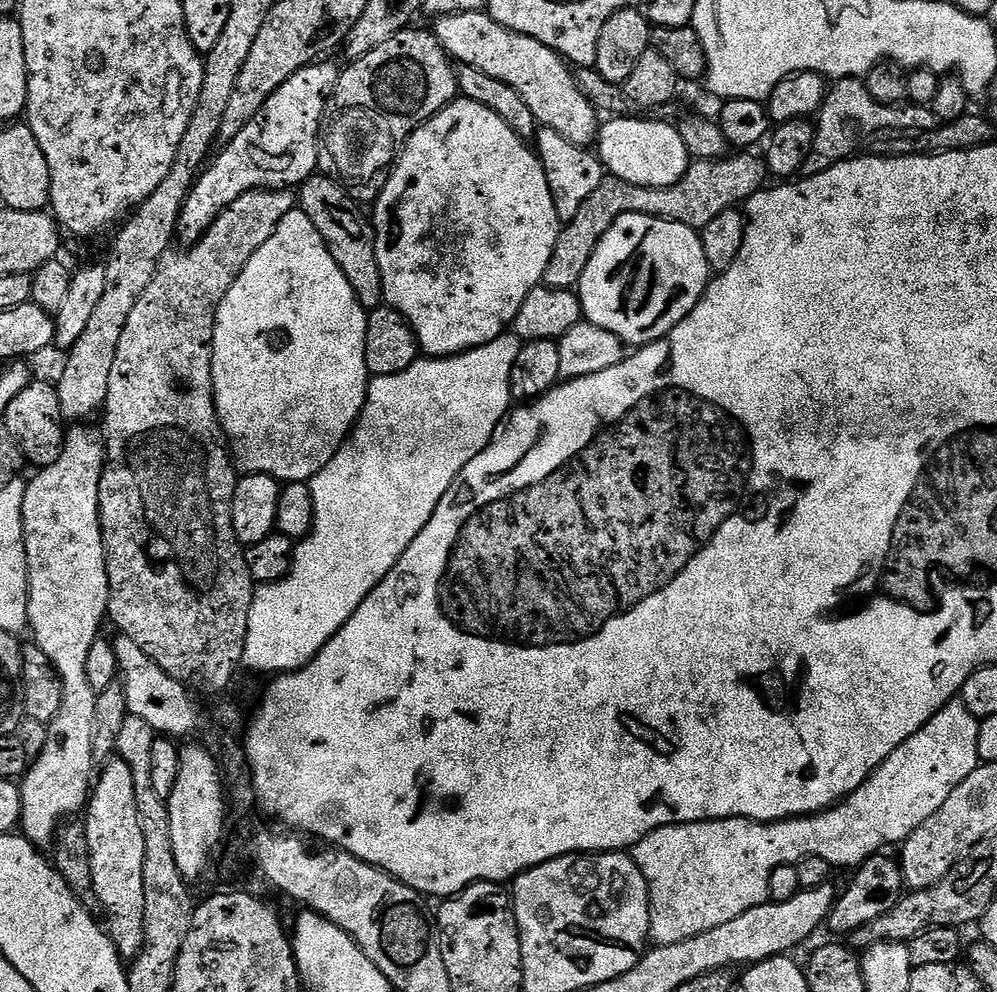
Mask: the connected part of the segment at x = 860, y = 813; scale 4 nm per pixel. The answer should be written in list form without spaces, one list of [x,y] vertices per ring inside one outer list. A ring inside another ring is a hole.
[[[963,699],[951,700],[942,710],[938,710],[938,714],[934,714],[934,718],[930,718],[930,722],[926,722],[926,726],[922,726],[922,730],[918,730],[918,734],[914,734],[914,738],[902,742],[902,746],[898,746],[898,750],[894,750],[894,754],[890,754],[890,758],[886,758],[886,762],[882,762],[882,766],[876,768],[872,777],[862,786],[858,786],[858,790],[851,792],[835,808],[818,812],[814,816],[794,816],[787,820],[773,820],[770,824],[761,824],[759,820],[743,820],[737,816],[732,816],[729,820],[699,820],[693,824],[667,824],[664,828],[654,830],[646,838],[642,838],[634,849],[636,865],[638,870],[642,870],[642,878],[646,878],[646,886],[648,887],[648,905],[650,906],[650,930],[648,934],[651,943],[659,946],[686,942],[698,934],[706,934],[710,930],[715,930],[717,926],[724,925],[725,922],[739,918],[742,914],[746,914],[746,910],[754,910],[754,906],[769,903],[770,874],[774,874],[774,870],[778,870],[778,866],[783,864],[797,865],[801,860],[813,856],[830,862],[833,869],[849,868],[849,870],[855,870],[872,856],[888,850],[891,844],[896,844],[895,846],[903,845],[908,835],[914,830],[918,830],[918,826],[922,826],[922,822],[926,822],[926,818],[930,818],[930,814],[934,814],[938,810],[938,806],[942,806],[942,802],[946,802],[946,798],[950,798],[954,786],[963,782],[981,763],[978,758],[979,725],[980,720],[974,714],[970,714],[970,710],[966,710]]]

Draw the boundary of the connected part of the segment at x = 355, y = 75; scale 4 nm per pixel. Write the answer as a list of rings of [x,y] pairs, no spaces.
[[[409,26],[394,34],[390,42],[382,42],[378,50],[370,50],[370,54],[351,61],[347,67],[341,71],[340,79],[336,81],[326,104],[322,121],[322,148],[326,160],[332,163],[331,171],[335,179],[340,181],[348,195],[357,202],[372,202],[386,186],[388,173],[404,148],[404,141],[457,99],[456,68],[436,35],[431,31],[419,32],[416,26]]]

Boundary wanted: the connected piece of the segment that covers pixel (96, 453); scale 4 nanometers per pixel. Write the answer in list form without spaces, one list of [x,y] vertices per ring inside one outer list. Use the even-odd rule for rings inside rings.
[[[72,426],[67,429],[64,441],[64,453],[48,468],[41,468],[35,473],[36,477],[27,481],[24,490],[24,501],[22,502],[22,522],[24,523],[24,545],[26,546],[26,566],[28,567],[28,628],[33,632],[34,643],[50,658],[50,662],[56,667],[56,673],[62,678],[62,710],[52,719],[48,725],[48,737],[46,746],[40,756],[31,761],[30,767],[22,777],[20,789],[20,823],[22,835],[34,845],[48,846],[53,843],[56,829],[65,823],[76,811],[83,809],[90,799],[90,789],[94,784],[94,757],[92,755],[92,731],[94,730],[94,706],[96,705],[96,694],[90,690],[90,682],[86,682],[86,654],[90,654],[90,646],[101,635],[100,627],[106,624],[108,614],[108,571],[104,554],[104,539],[100,529],[100,475],[104,472],[104,461],[106,459],[106,448],[102,443],[99,431],[88,426]]]

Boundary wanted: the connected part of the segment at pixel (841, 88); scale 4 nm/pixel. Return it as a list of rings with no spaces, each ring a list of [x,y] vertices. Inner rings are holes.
[[[849,78],[837,80],[827,89],[827,96],[818,111],[815,125],[816,137],[810,150],[810,158],[806,158],[804,163],[804,176],[817,176],[830,170],[830,166],[853,159],[861,151],[859,148],[879,132],[888,132],[884,134],[929,132],[939,128],[941,123],[931,106],[911,102],[903,106],[883,104],[872,97],[863,79]]]

